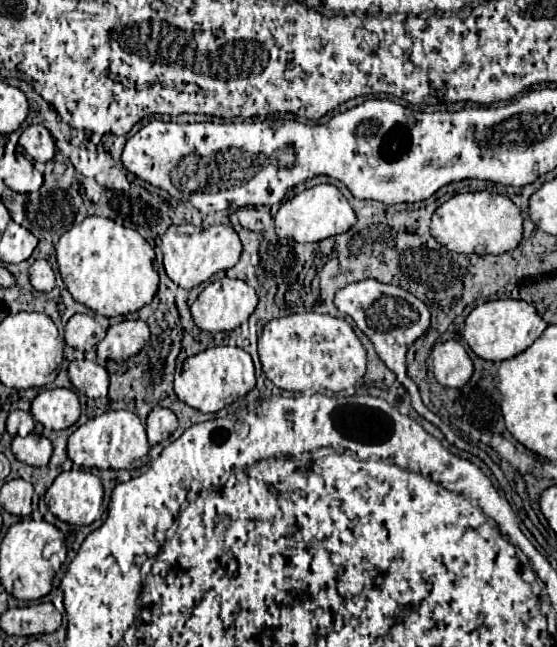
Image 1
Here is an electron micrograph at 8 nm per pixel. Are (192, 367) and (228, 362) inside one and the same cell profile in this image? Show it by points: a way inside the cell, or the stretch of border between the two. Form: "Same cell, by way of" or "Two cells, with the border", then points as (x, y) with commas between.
Same cell, by way of (225, 361)

